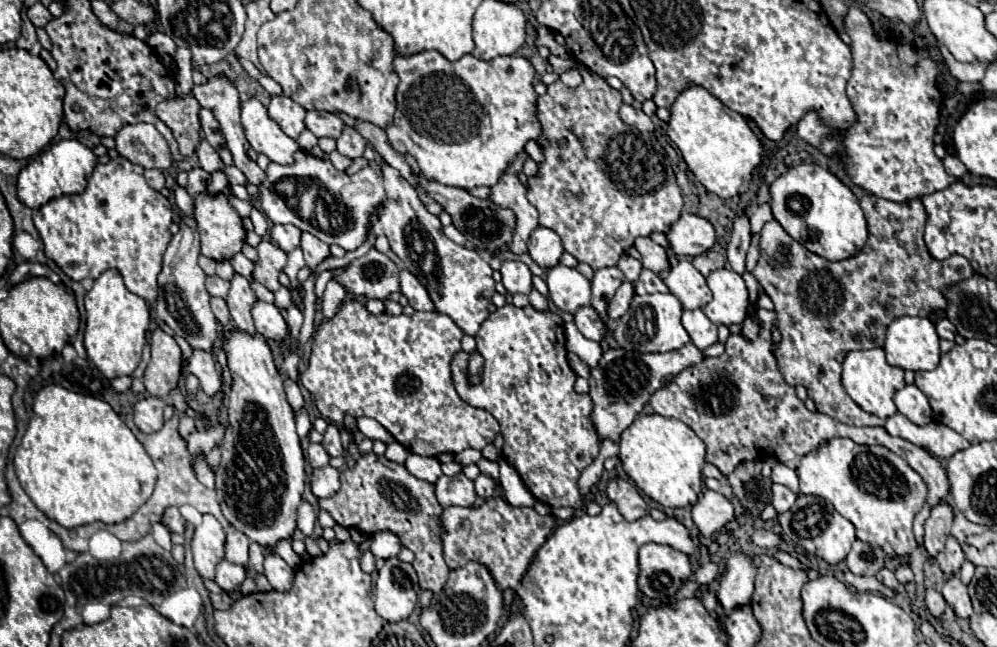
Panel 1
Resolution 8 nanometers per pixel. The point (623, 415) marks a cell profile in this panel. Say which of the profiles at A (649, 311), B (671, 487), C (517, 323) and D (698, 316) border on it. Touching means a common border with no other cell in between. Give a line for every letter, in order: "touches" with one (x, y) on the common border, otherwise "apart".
A: touches (649, 352)
B: touches (627, 427)
C: touches (590, 418)
D: touches (695, 345)

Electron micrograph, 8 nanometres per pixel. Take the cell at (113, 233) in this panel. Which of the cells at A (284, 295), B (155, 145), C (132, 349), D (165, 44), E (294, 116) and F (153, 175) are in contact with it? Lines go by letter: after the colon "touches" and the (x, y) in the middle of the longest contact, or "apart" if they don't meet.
A: apart
B: touches (132, 162)
C: touches (124, 283)
D: apart
E: apart
F: touches (149, 184)

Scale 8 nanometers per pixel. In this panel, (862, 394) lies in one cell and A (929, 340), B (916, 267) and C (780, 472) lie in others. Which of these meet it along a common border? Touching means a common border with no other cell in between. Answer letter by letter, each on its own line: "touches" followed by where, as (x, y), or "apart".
A: touches (889, 363)
B: touches (845, 389)
C: apart

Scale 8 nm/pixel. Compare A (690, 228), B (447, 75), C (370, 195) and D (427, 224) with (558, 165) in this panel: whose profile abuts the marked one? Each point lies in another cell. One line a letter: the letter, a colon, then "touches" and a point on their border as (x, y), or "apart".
A: touches (673, 222)
B: touches (536, 118)
C: apart
D: apart

